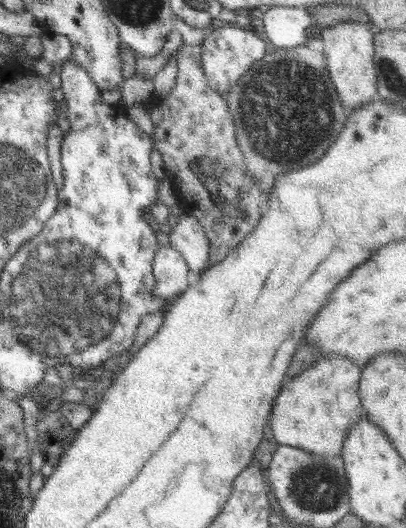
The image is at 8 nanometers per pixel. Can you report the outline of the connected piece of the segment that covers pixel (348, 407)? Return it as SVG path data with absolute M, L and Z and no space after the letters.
M329 355L283 384L269 417L275 440L321 457L341 456L348 431L364 414L359 399L362 369L347 357Z

